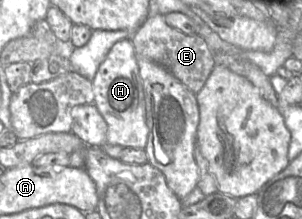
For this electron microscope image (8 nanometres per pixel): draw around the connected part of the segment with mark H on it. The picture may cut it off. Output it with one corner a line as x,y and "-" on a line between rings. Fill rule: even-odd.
130,39
116,42
100,64
92,80
93,104
107,123
106,143
145,149
149,128
146,123
145,97
139,74
137,54

